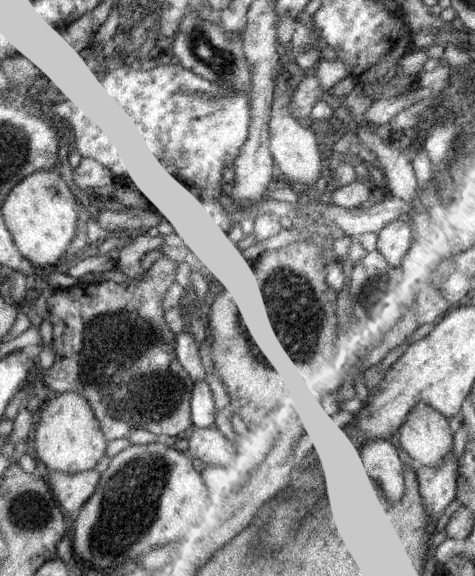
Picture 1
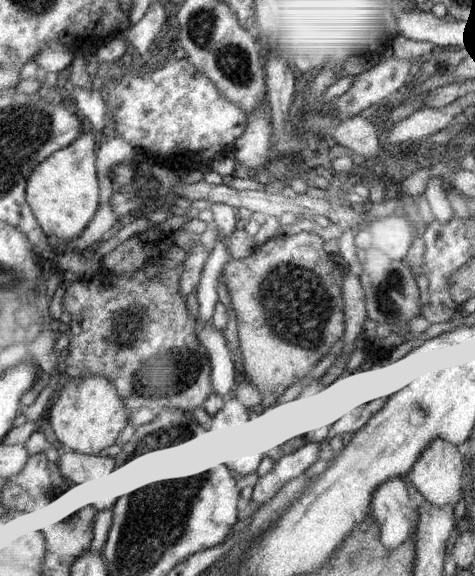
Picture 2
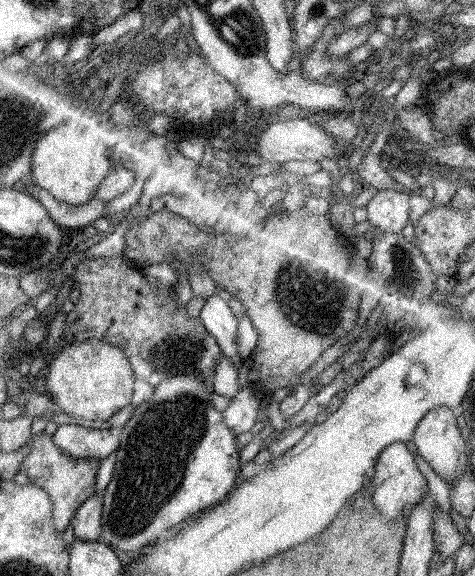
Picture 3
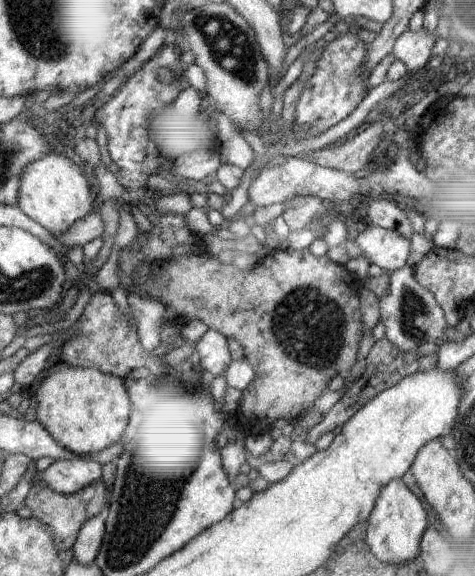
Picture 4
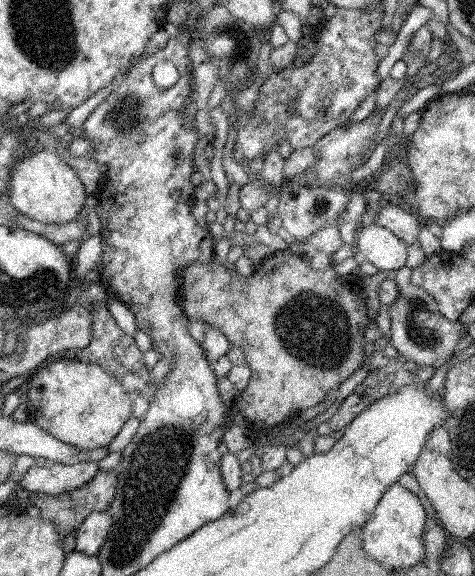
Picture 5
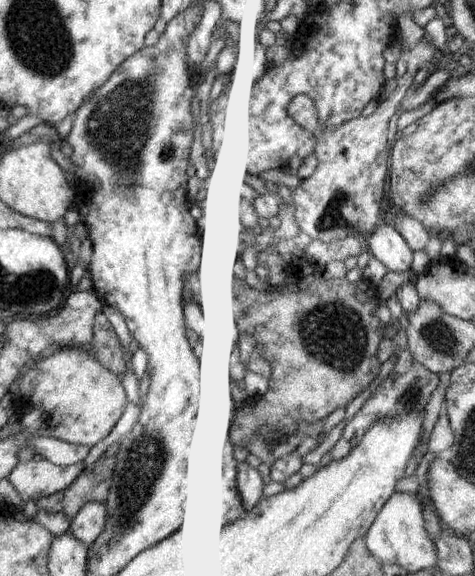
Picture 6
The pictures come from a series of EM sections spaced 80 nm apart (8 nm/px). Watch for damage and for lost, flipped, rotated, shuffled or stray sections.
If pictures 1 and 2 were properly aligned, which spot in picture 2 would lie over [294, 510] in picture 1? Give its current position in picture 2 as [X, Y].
[330, 517]

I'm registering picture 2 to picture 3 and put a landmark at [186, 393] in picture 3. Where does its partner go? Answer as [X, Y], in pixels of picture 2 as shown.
[176, 411]

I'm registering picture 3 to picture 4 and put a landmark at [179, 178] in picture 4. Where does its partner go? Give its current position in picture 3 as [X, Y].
[177, 140]

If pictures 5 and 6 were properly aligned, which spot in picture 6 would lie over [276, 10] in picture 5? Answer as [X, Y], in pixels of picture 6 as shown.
[281, 11]

